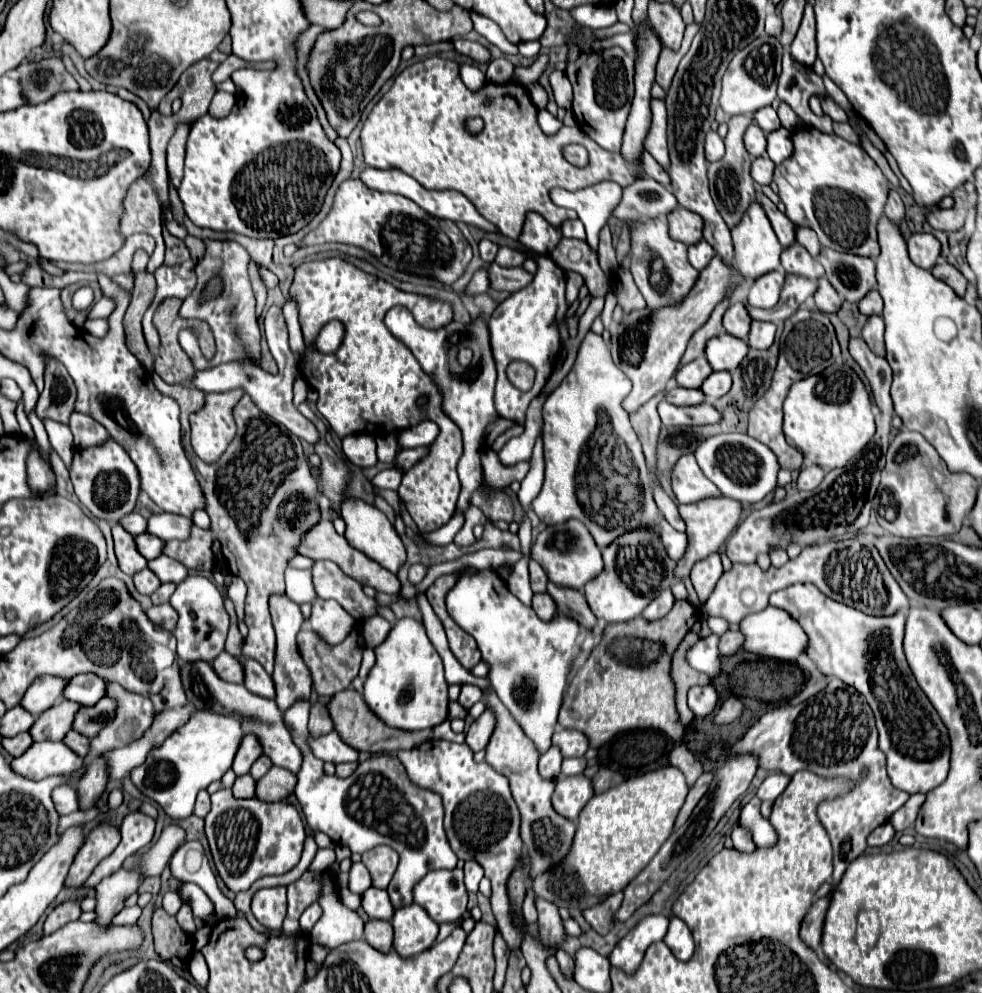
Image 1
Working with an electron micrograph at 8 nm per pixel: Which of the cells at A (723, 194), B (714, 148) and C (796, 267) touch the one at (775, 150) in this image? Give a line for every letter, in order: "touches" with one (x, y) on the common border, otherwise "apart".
A: apart
B: apart
C: apart

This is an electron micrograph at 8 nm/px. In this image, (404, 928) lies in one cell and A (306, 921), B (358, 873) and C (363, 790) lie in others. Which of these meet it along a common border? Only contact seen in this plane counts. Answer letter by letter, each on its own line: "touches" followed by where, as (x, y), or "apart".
A: apart
B: apart
C: touches (404, 906)

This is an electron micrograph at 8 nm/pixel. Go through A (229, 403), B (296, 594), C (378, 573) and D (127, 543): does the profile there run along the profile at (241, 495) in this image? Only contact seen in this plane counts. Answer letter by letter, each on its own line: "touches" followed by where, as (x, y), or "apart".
A: touches (230, 442)
B: touches (284, 580)
C: touches (303, 537)
D: apart

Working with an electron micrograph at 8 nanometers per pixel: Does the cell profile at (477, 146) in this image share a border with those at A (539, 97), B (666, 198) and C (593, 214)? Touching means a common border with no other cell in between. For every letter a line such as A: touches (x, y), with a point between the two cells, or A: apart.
A: touches (530, 99)
B: touches (631, 183)
C: touches (575, 191)

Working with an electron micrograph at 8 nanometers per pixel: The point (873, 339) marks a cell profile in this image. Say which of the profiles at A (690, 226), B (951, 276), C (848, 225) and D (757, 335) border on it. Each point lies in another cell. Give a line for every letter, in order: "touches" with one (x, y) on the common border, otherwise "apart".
A: apart
B: apart
C: apart
D: apart

